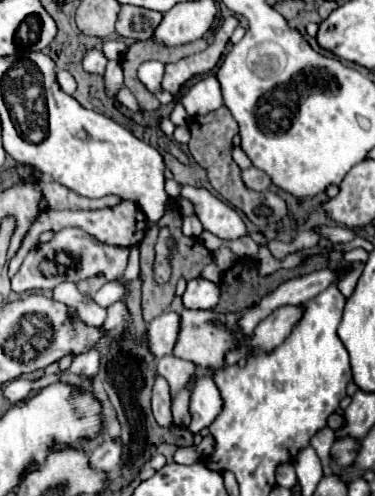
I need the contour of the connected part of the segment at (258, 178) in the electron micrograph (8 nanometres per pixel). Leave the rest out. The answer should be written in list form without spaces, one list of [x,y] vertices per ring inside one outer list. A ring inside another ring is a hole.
[[[249,166],[243,170],[243,182],[251,188],[251,190],[267,190],[271,186],[271,178],[269,174],[265,174],[263,170],[257,170],[255,166]]]

